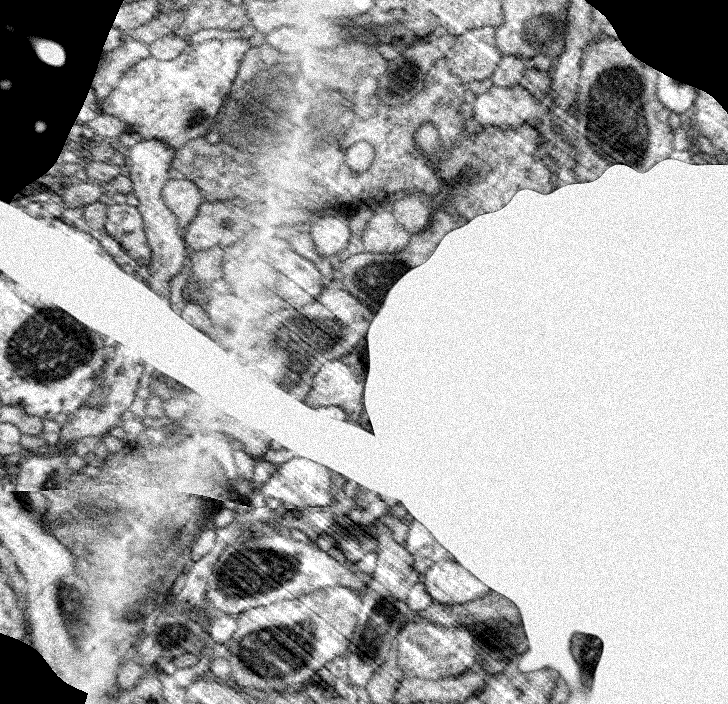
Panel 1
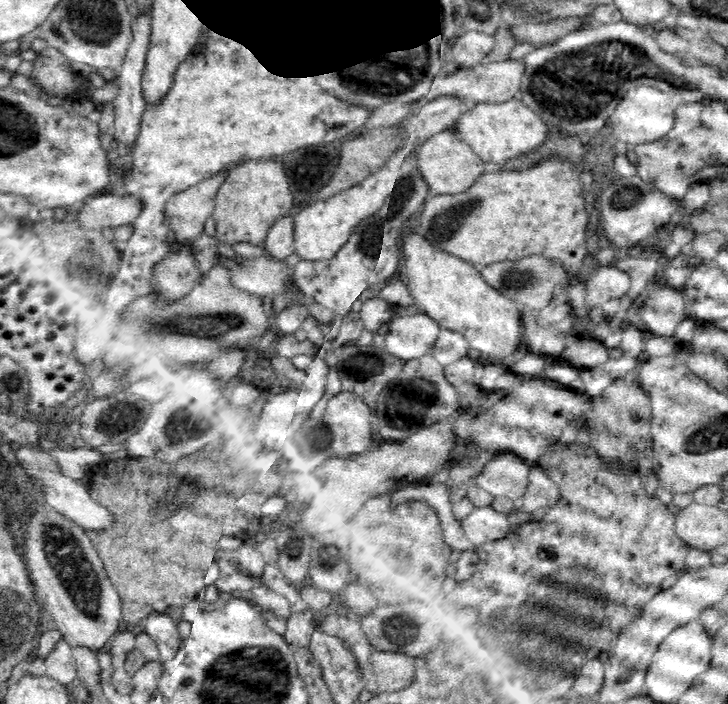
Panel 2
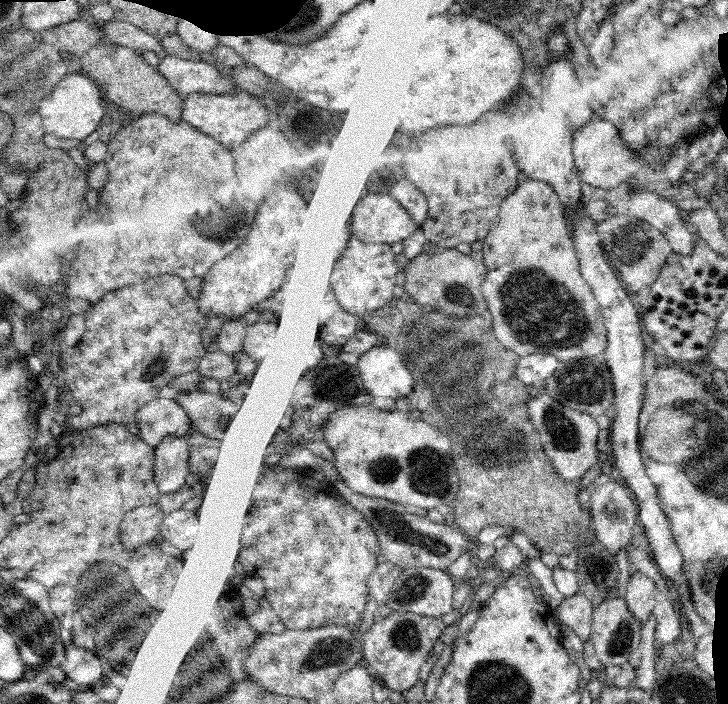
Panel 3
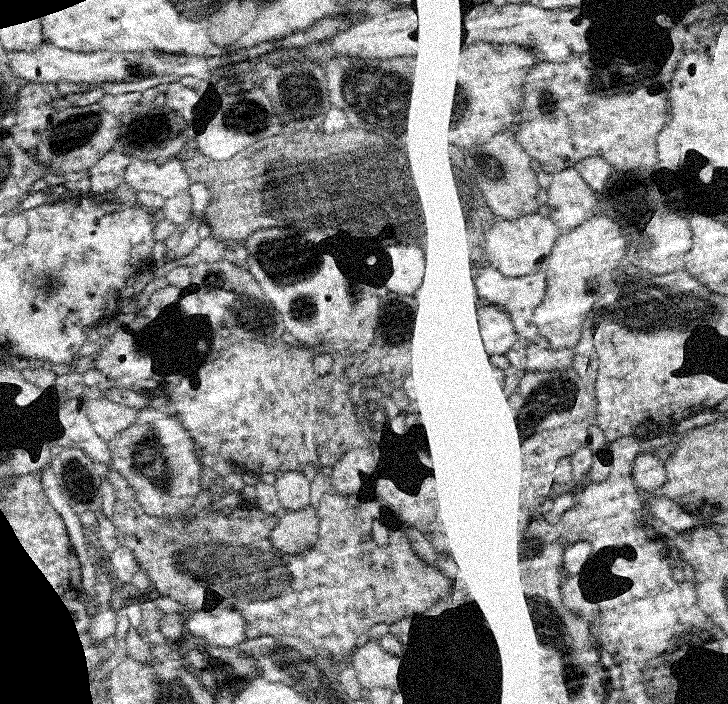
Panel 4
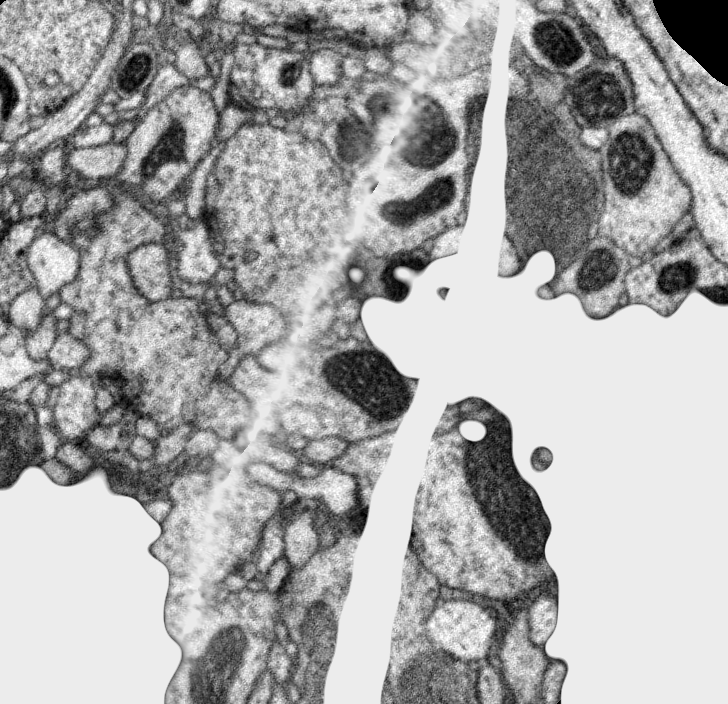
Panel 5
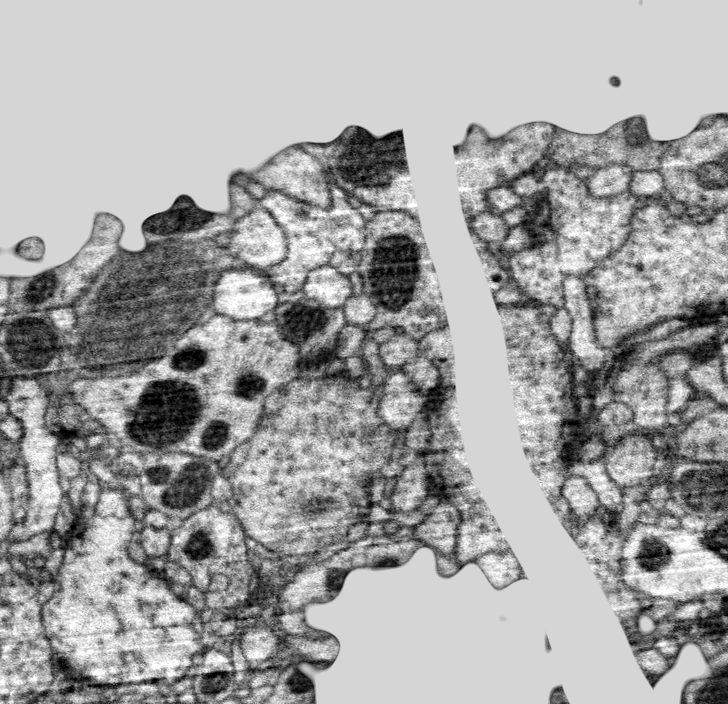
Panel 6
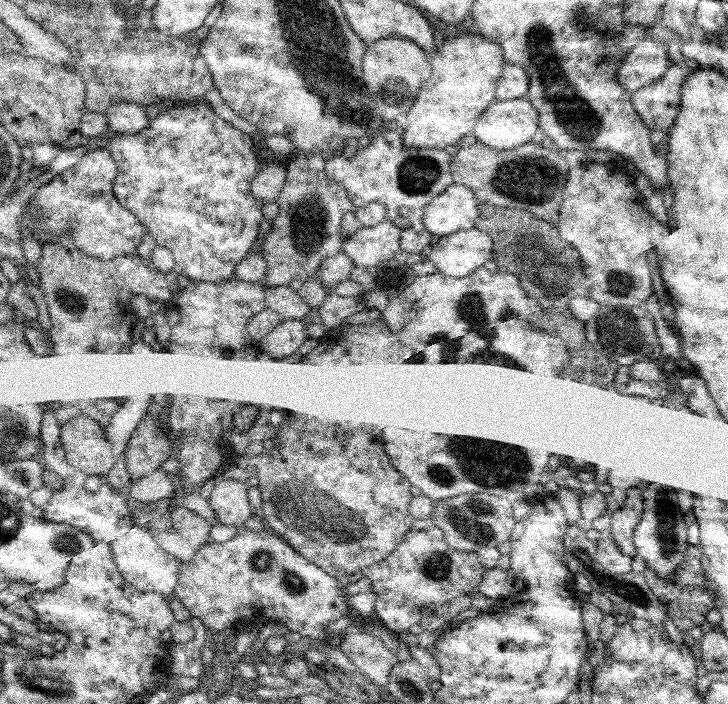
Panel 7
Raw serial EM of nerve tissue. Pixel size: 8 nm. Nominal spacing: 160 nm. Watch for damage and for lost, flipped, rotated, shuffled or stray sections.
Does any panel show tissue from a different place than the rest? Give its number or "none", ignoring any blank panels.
none

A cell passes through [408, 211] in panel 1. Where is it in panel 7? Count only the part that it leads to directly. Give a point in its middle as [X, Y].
[182, 542]

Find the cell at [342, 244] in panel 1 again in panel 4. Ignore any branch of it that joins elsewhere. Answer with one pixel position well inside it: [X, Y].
[292, 491]

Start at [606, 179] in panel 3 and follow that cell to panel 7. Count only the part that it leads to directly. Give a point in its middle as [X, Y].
[645, 63]

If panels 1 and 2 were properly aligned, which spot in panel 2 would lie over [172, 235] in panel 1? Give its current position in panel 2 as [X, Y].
[364, 657]

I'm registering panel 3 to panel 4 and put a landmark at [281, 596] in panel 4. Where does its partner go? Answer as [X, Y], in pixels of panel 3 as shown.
[85, 577]

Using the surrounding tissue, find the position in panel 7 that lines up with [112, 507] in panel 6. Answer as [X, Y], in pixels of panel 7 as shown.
[531, 549]

